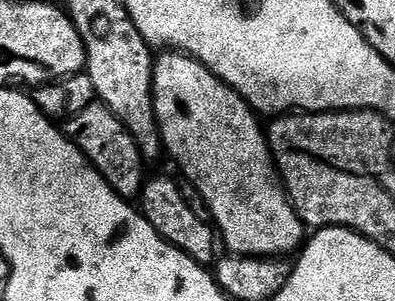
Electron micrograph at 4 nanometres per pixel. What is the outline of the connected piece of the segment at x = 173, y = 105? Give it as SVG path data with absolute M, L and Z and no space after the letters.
M169 49L164 53L158 54L153 65L153 104L155 105L155 113L157 114L157 124L161 130L161 141L164 150L167 152L167 155L170 155L181 166L183 173L181 175L186 180L192 182L195 189L202 195L203 201L209 207L212 222L219 232L220 242L224 246L226 243L229 246L226 248L232 254L255 255L258 257L285 257L290 254L288 251L294 250L293 252L296 252L302 246L303 240L306 238L305 231L307 232L307 227L306 224L302 223L299 216L297 216L297 211L293 208L293 203L289 199L289 192L285 190L279 178L277 165L273 162L273 150L269 147L266 132L263 130L263 127L257 124L258 116L255 114L253 108L232 87L227 86L216 75L212 75L198 59L193 59L187 54Z

